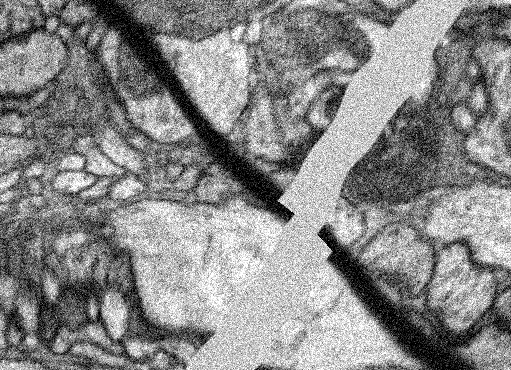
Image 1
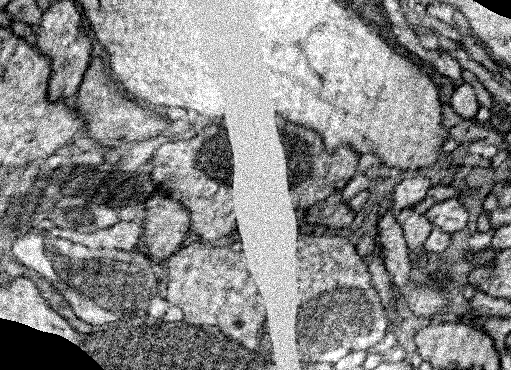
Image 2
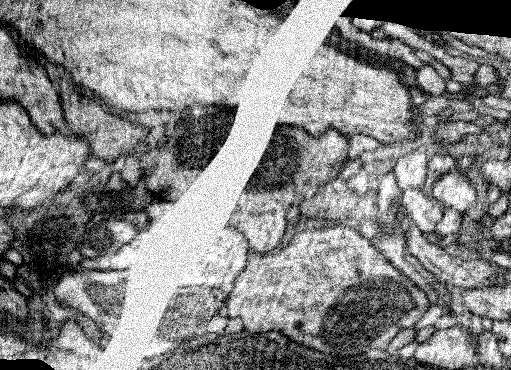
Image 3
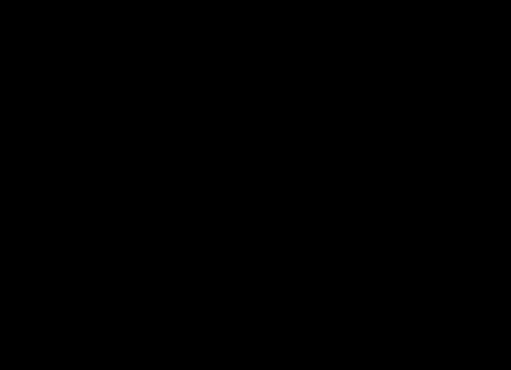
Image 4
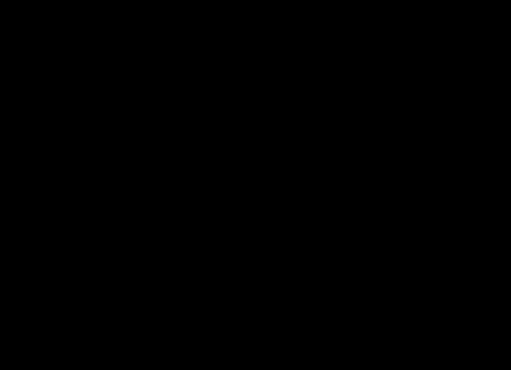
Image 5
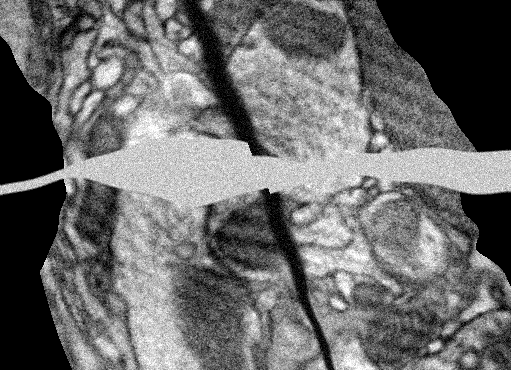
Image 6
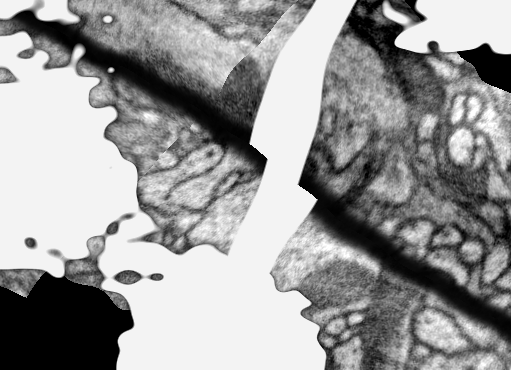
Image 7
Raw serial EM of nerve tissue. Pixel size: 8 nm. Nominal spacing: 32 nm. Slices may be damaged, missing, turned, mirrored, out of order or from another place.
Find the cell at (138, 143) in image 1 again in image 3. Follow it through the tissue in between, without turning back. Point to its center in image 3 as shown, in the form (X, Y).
(368, 227)

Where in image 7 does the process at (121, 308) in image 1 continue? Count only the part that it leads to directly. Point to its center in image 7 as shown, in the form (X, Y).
(459, 143)

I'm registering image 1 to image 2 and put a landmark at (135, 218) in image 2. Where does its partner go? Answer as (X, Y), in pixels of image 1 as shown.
(294, 129)

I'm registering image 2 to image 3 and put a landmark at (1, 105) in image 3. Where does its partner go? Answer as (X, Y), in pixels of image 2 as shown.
(35, 54)

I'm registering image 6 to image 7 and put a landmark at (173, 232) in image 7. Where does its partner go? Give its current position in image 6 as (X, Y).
(366, 196)

